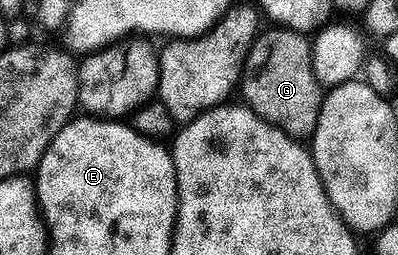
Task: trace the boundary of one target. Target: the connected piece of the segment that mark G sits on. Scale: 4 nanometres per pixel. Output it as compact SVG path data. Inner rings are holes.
M274 25L273 30L268 30L268 28L262 29L258 33L256 40L251 44L251 48L247 52L245 57L245 66L241 69L241 80L239 83L239 94L242 94L244 105L249 106L254 110L257 115L263 120L267 120L271 125L277 126L283 132L287 132L293 138L300 138L302 140L308 139L311 132L315 128L315 124L319 120L319 112L321 111L321 99L323 97L323 87L315 76L315 68L313 67L313 48L310 42L310 39L306 37L304 33L300 30L288 30L286 26Z

